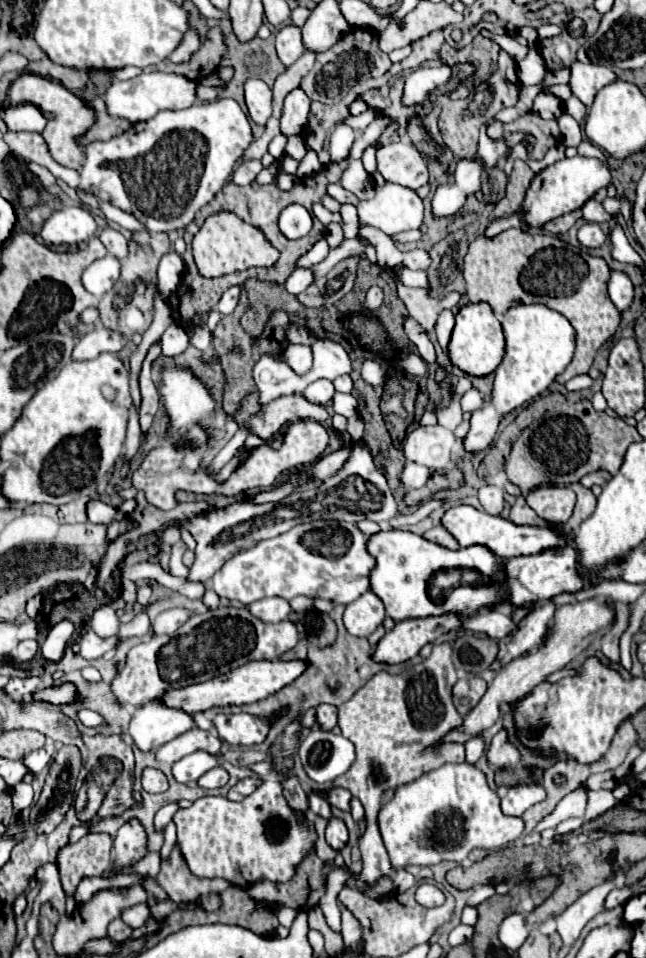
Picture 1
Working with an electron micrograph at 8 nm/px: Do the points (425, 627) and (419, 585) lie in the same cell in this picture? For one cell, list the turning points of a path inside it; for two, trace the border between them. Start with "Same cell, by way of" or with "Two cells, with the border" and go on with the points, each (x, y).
Two cells, with the border (396, 622), (429, 618), (430, 616), (438, 617), (444, 614), (456, 614), (456, 616), (462, 619)

